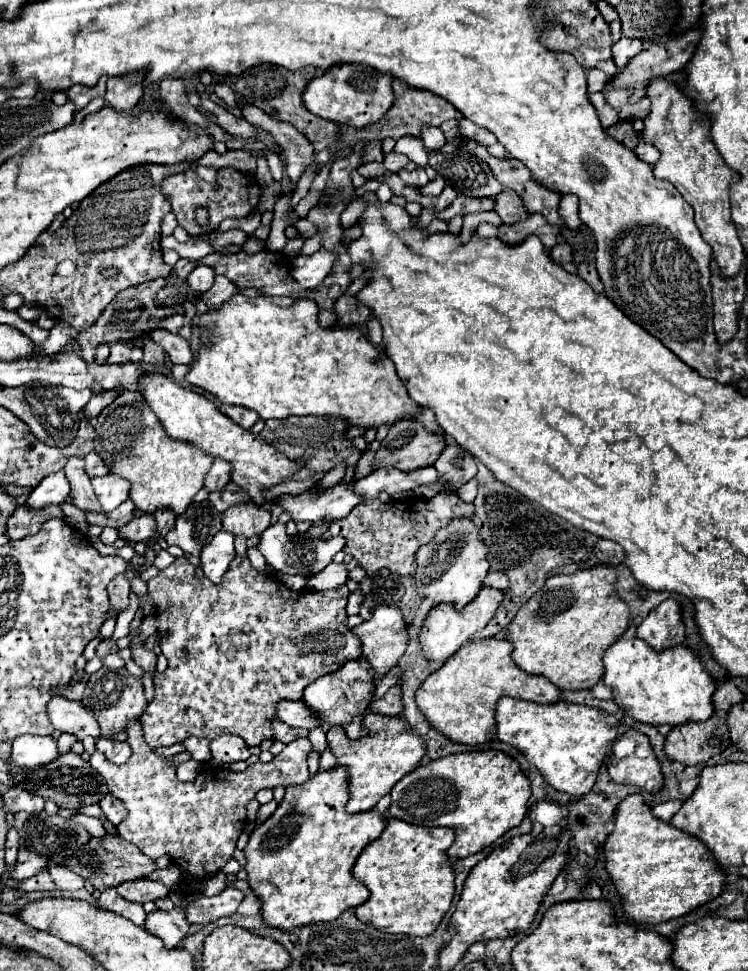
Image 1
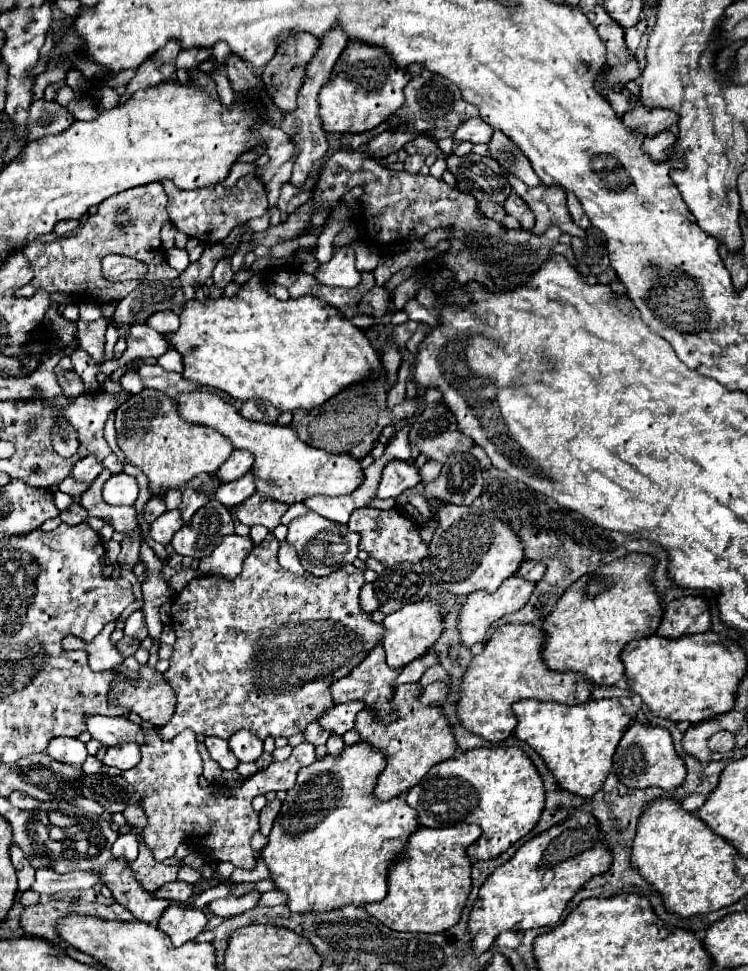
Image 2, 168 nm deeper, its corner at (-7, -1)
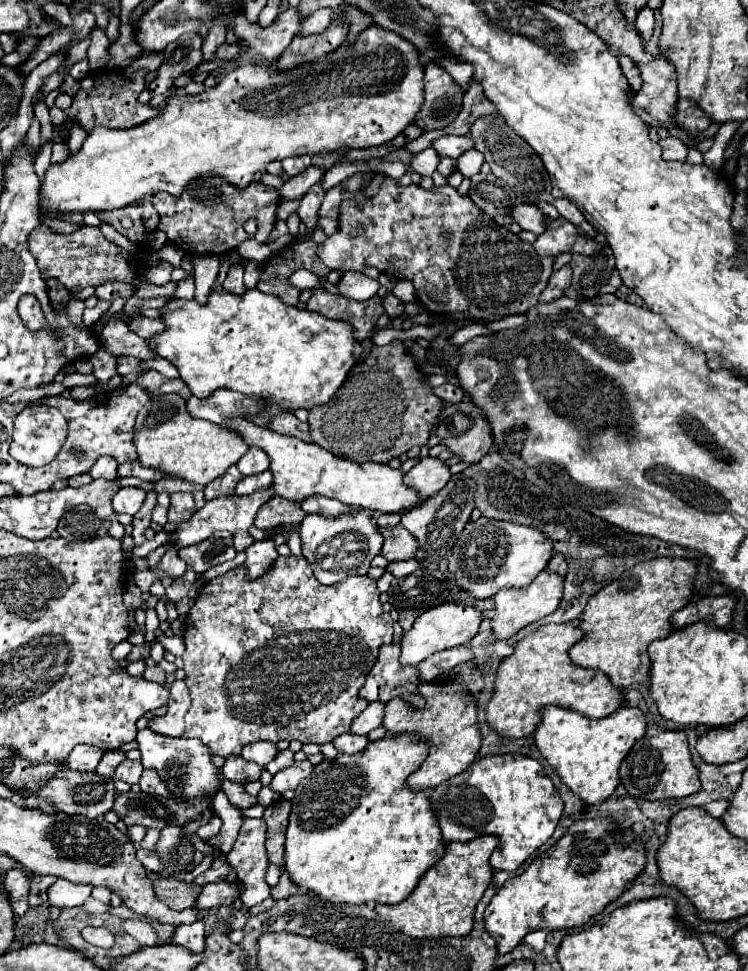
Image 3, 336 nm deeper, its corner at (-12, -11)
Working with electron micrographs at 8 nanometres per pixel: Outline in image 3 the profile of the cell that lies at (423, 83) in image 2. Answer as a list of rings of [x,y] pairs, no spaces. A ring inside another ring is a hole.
[[[428,62],[424,66],[424,104],[414,118],[414,124],[424,132],[450,126],[462,110],[462,98],[464,90],[460,84],[456,84],[442,66]]]

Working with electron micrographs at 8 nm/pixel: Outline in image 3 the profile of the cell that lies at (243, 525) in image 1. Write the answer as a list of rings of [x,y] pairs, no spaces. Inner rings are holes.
[[[274,496],[260,508],[260,512],[254,520],[254,526],[270,532],[272,528],[276,528],[280,524],[300,524],[300,520],[304,516],[306,514],[298,506],[298,502],[290,502],[290,500],[282,500],[280,496]]]

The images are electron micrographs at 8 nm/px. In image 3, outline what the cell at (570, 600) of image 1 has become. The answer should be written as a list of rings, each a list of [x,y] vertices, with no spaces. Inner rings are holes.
[[[652,558],[646,562],[640,562],[632,568],[628,568],[622,578],[616,578],[608,582],[596,596],[590,596],[588,608],[580,614],[580,630],[582,638],[578,640],[576,646],[568,650],[568,656],[572,664],[580,668],[594,668],[604,674],[608,674],[612,686],[616,688],[636,688],[648,678],[648,654],[646,648],[650,642],[658,638],[666,638],[672,628],[670,628],[670,618],[676,610],[684,608],[686,602],[692,596],[692,578],[696,572],[696,564],[684,558]]]

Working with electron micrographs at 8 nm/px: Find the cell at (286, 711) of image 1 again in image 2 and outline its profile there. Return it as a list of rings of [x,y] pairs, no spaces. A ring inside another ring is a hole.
[[[361,700],[347,702],[347,704],[337,704],[335,710],[329,710],[321,720],[317,720],[323,728],[327,728],[333,734],[345,734],[355,728],[355,716],[361,712],[365,706]]]

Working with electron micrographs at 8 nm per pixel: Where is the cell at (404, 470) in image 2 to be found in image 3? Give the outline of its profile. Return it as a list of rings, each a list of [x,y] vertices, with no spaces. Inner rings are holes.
[[[424,458],[410,472],[404,474],[404,484],[420,492],[422,498],[434,496],[440,488],[446,486],[448,480],[450,480],[450,470],[438,458]]]

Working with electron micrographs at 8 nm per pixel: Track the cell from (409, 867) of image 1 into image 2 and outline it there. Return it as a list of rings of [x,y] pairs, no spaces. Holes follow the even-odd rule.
[[[475,824],[449,828],[419,828],[407,844],[407,852],[389,870],[389,892],[381,902],[367,904],[367,912],[397,932],[435,934],[455,926],[471,892],[471,860],[467,848],[483,830]]]

